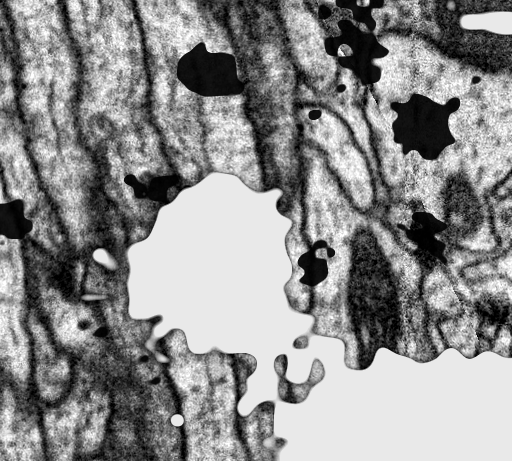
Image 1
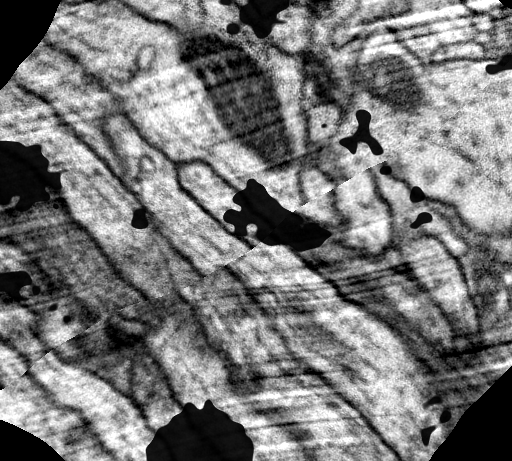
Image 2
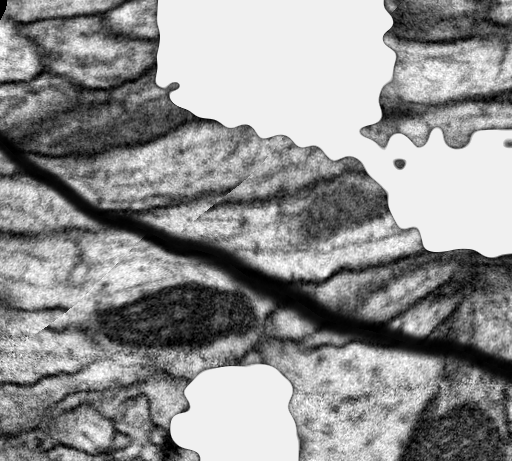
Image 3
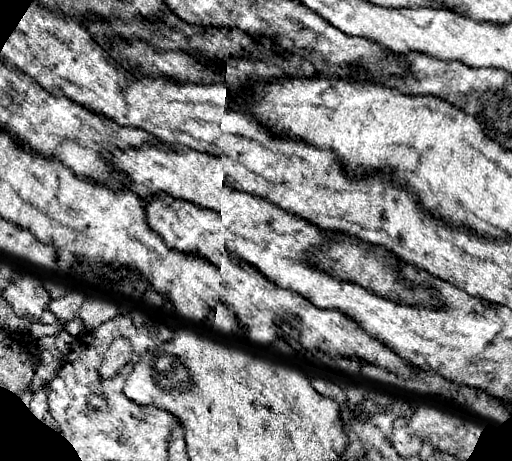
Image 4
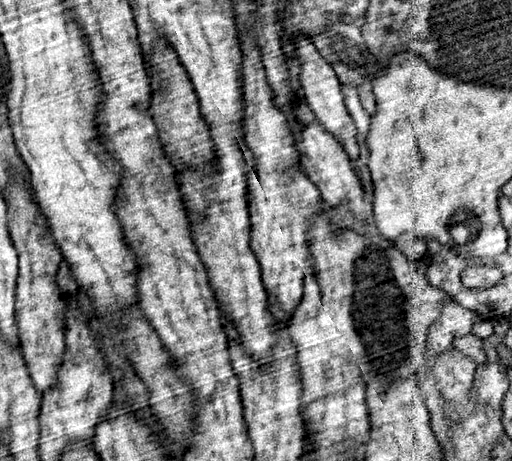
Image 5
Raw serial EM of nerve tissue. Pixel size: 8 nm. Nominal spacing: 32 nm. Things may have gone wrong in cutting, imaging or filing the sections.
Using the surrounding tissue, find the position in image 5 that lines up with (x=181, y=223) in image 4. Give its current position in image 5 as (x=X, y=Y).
(x=282, y=272)

